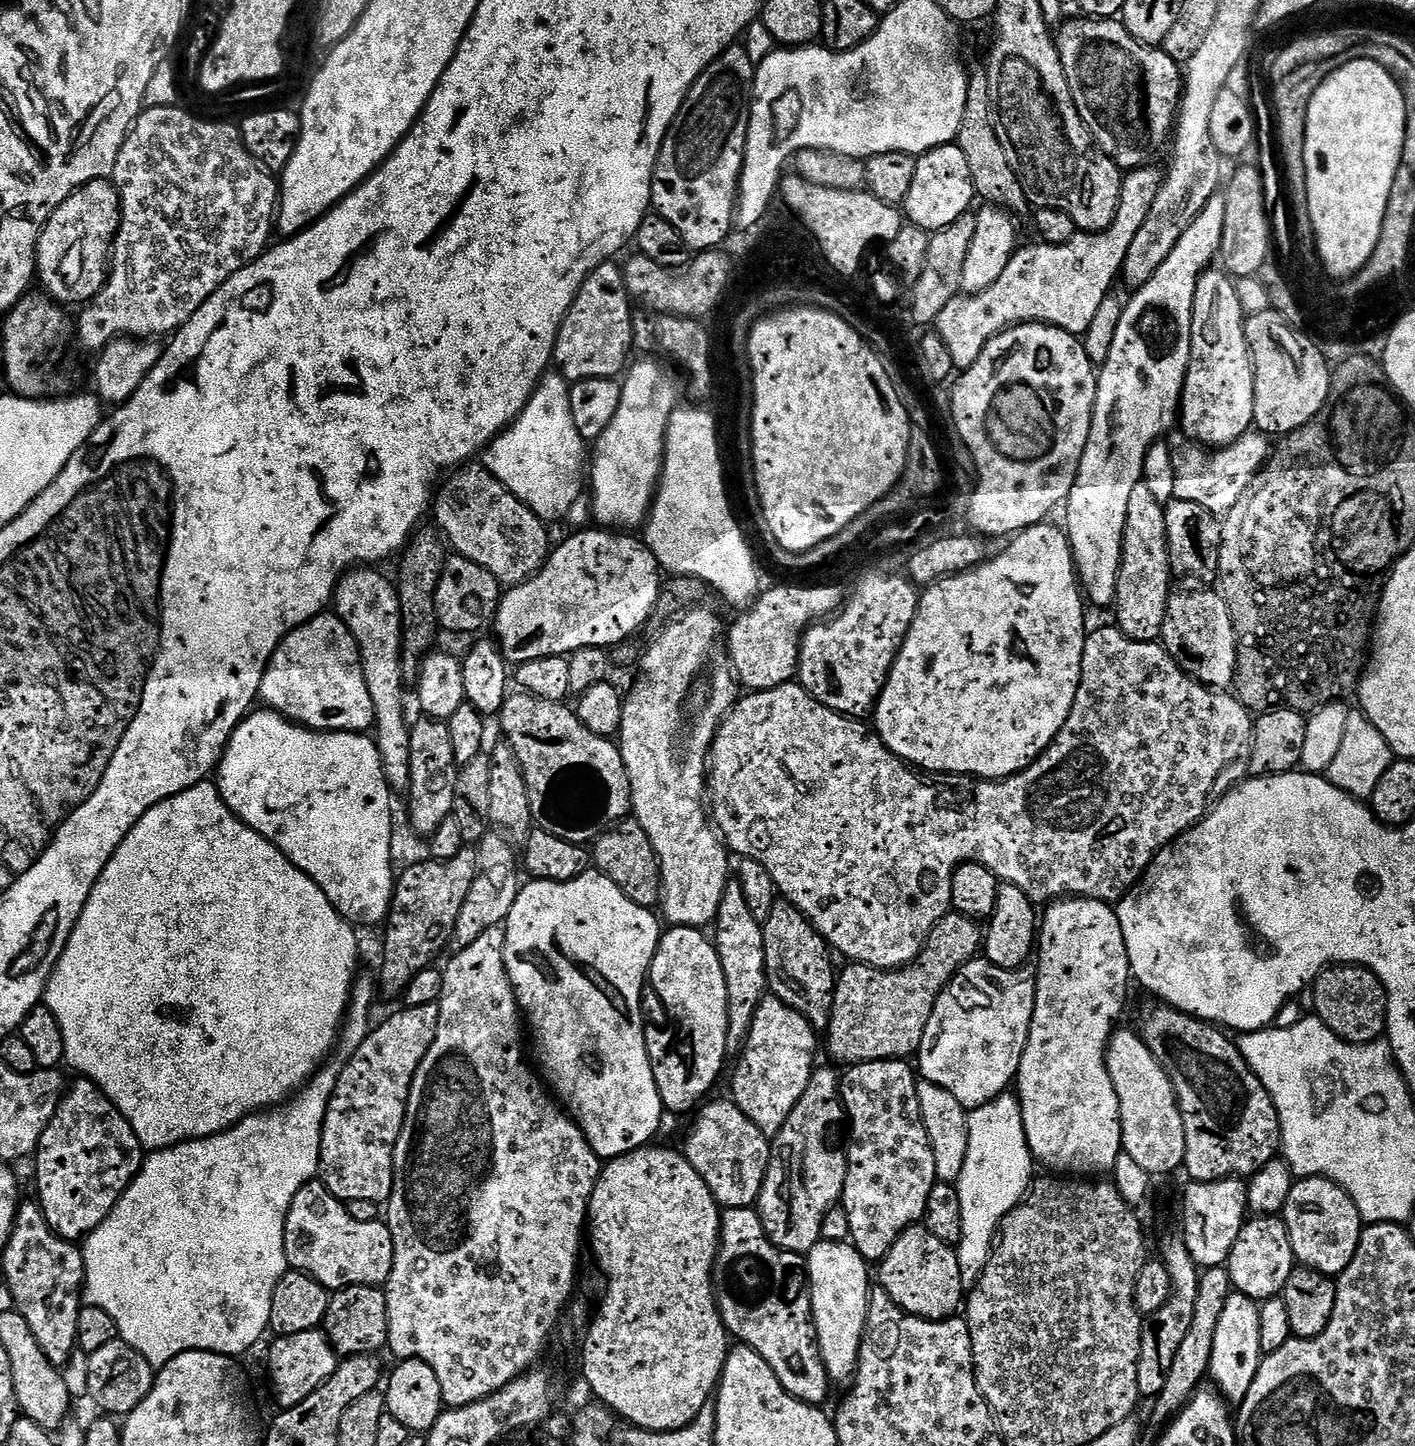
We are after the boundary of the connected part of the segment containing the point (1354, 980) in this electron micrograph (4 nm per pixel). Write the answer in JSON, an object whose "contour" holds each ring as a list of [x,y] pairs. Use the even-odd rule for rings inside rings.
{"contour":[[[1355,964],[1329,966],[1315,977],[1310,997],[1315,1015],[1320,1017],[1338,1038],[1351,1044],[1369,1044],[1381,1039],[1388,1026],[1388,995],[1382,982],[1369,968]]]}

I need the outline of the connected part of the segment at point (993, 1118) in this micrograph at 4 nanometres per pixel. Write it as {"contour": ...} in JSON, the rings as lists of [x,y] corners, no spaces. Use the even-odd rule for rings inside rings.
{"contour":[[[1012,1092],[996,1096],[982,1107],[973,1109],[968,1118],[968,1145],[966,1146],[966,1166],[962,1166],[960,1179],[954,1187],[962,1206],[962,1240],[968,1244],[995,1245],[1000,1223],[1010,1215],[1027,1197],[1034,1179],[1032,1151],[1026,1142],[1025,1123],[1019,1097]]]}

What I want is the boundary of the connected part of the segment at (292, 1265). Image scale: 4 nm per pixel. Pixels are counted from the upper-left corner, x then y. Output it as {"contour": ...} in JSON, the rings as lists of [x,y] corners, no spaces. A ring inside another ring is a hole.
{"contour":[[[319,1179],[310,1181],[298,1194],[294,1194],[294,1202],[286,1218],[284,1231],[284,1249],[289,1269],[306,1272],[317,1282],[329,1290],[339,1290],[350,1286],[387,1285],[394,1266],[394,1242],[392,1231],[383,1219],[370,1222],[358,1222],[348,1213],[348,1205],[339,1200]]]}

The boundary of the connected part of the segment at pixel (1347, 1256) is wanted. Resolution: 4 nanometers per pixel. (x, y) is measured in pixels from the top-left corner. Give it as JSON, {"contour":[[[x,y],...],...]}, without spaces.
{"contour":[[[1306,1176],[1293,1183],[1290,1198],[1286,1198],[1282,1219],[1288,1227],[1293,1257],[1303,1267],[1313,1268],[1333,1278],[1350,1266],[1354,1250],[1358,1250],[1362,1242],[1362,1221],[1358,1206],[1352,1196],[1342,1190],[1342,1186],[1324,1176]]]}

